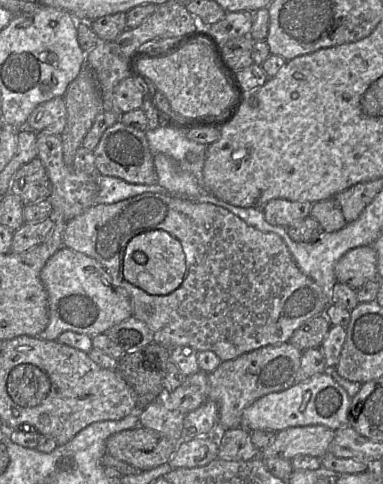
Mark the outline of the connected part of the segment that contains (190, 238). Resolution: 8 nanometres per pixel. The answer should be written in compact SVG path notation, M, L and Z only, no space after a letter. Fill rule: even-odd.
M147 192L113 204L96 204L67 222L66 229L63 233L63 246L83 253L100 262L112 277L113 282L125 289L129 294L133 308L133 316L145 322L154 333L154 342L169 351L178 346L192 347L197 351L213 351L221 361L233 360L242 354L267 345L289 342L293 333L305 321L320 314L325 315L327 307L331 304L320 286L299 269L286 243L279 235L272 232L262 232L248 225L227 209L211 203L198 203L184 197ZM151 230L164 230L178 239L185 254L187 266L185 278L182 284L168 295L148 294L141 288L129 283L123 276L123 259L127 244L135 236Z

